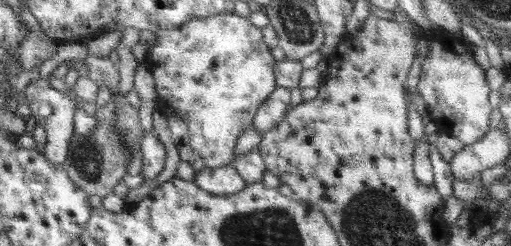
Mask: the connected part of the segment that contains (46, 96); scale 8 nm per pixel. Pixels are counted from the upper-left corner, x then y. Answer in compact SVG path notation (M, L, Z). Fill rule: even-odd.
M38 78L23 89L25 101L31 109L31 115L37 118L36 124L44 127L47 143L42 152L54 165L63 165L66 154L69 151L70 140L74 136L73 125L78 101L71 94L63 94L56 91L49 84L49 78Z

